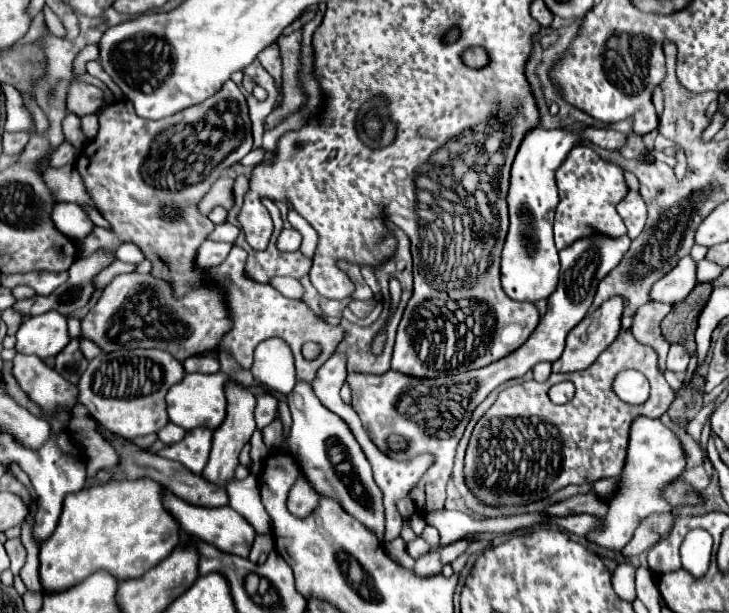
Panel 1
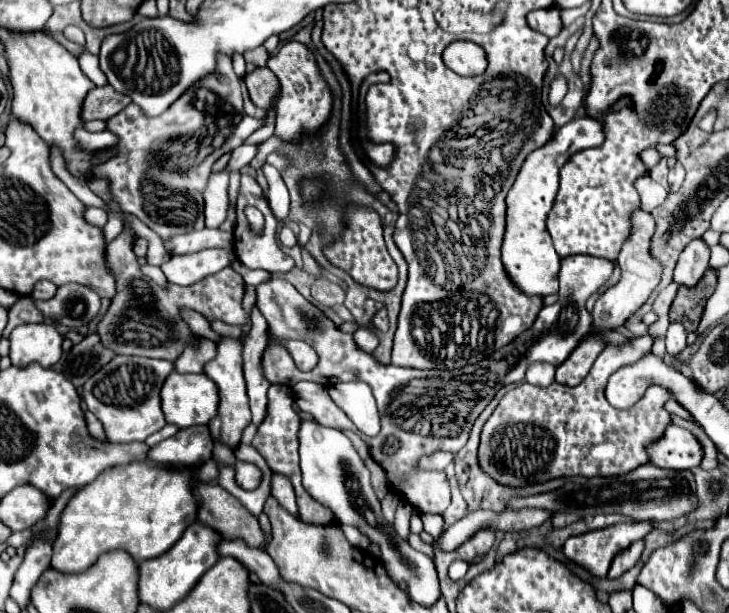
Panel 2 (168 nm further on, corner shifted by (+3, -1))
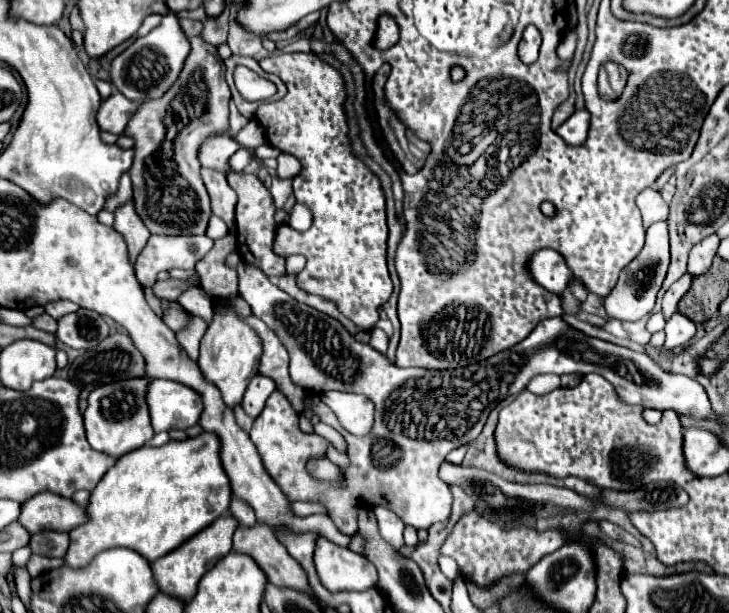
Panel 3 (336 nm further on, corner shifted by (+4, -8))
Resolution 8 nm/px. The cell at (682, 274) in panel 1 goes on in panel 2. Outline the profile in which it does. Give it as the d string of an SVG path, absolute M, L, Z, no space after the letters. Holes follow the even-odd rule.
M700 239L690 241L680 253L678 265L674 269L674 283L692 289L708 269L708 259L710 259L710 249Z

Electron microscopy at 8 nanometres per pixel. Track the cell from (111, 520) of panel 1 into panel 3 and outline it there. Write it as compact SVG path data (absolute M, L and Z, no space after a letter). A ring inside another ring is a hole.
M201 432L195 438L169 440L165 446L159 448L143 446L121 456L101 478L97 488L91 492L91 504L87 506L89 522L69 532L71 546L65 554L65 564L71 568L83 568L99 552L117 546L131 548L141 556L145 556L149 562L153 562L169 554L177 546L181 546L185 540L201 532L211 522L215 522L229 510L233 496L229 478L221 466L219 450L221 450L219 436L215 432Z

